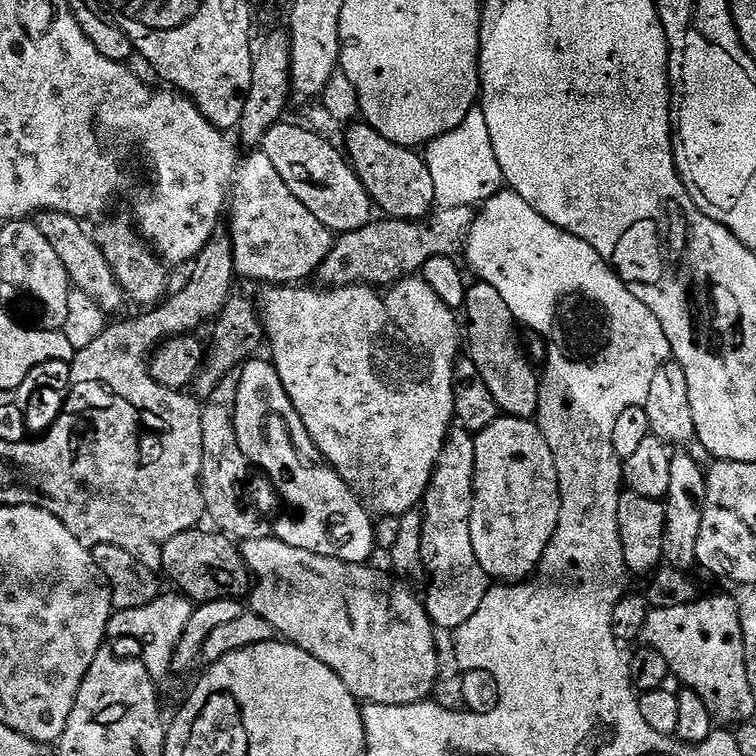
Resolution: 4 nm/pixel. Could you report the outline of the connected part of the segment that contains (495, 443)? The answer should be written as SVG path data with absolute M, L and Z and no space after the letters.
M513 416L497 417L490 426L486 426L486 430L475 433L474 442L474 494L472 495L472 513L470 514L470 542L474 542L474 558L478 558L478 566L482 566L484 573L493 581L519 582L535 573L545 550L548 549L548 543L554 538L556 527L560 521L560 483L558 482L558 470L554 466L554 454L546 442L546 438L540 433L539 423Z

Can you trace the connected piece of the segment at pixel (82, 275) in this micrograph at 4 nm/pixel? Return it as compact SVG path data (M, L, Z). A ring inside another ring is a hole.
M37 212L34 223L38 230L42 230L42 238L54 246L54 254L58 254L62 266L66 266L66 274L72 286L79 292L92 298L106 314L112 314L126 304L126 297L122 286L114 278L114 270L106 256L96 244L96 237L91 231L84 229L81 221L74 219L70 214L61 212Z

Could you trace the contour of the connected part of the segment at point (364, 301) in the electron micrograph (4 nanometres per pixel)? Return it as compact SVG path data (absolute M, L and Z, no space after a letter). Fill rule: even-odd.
M421 278L398 280L385 291L388 292L385 296L379 296L376 293L379 291L367 284L347 284L345 288L331 290L324 286L304 287L308 286L264 286L259 289L258 315L264 324L267 343L272 343L272 365L278 370L278 378L282 378L282 386L286 386L286 394L290 394L290 402L294 402L294 410L298 410L298 418L302 418L302 426L306 426L314 446L318 446L318 450L336 469L346 486L350 486L352 493L364 503L365 508L377 517L401 517L423 501L424 491L436 469L438 454L442 454L442 446L454 427L454 366L462 356L461 321L460 324L456 321L457 313L448 308Z

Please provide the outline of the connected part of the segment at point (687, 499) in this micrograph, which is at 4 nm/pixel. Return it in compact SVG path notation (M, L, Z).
M677 451L670 462L670 490L662 501L666 518L666 530L662 534L662 550L665 565L692 570L697 567L698 530L702 530L708 478L705 469L703 467L700 469L699 462L684 452L687 451Z

